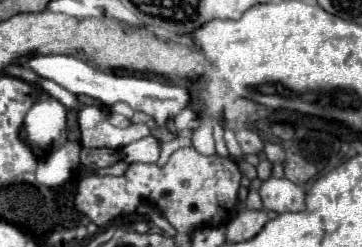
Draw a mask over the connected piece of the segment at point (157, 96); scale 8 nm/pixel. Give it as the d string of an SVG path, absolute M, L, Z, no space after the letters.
M69 55L33 57L33 59L29 59L27 67L33 69L37 75L59 83L61 87L65 87L73 95L89 95L89 97L93 97L93 99L97 99L97 101L101 101L105 105L113 105L113 103L123 101L131 109L149 115L159 127L167 127L167 129L173 127L173 117L177 117L179 111L189 105L189 91L185 87L167 85L167 83L159 83L159 81L153 81L153 79L145 79L145 77L101 73L95 67L83 63L81 59L69 57Z

